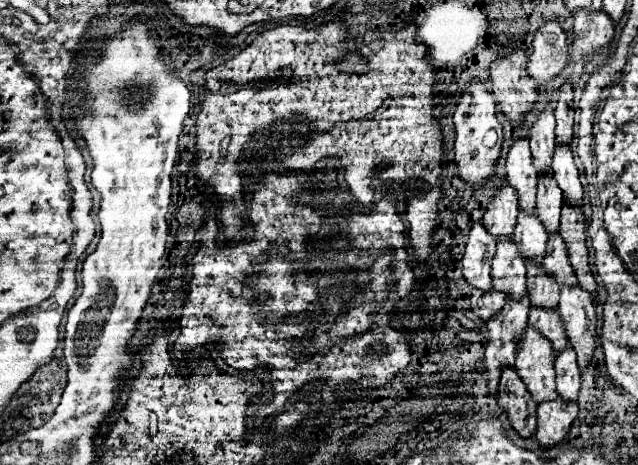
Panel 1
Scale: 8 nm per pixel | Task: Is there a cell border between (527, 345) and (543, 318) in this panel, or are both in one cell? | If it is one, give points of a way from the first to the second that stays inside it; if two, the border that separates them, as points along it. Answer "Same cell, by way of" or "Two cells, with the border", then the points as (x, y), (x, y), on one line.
Two cells, with the border (527, 325), (534, 326), (534, 328), (540, 330), (552, 342), (554, 352), (557, 355)

